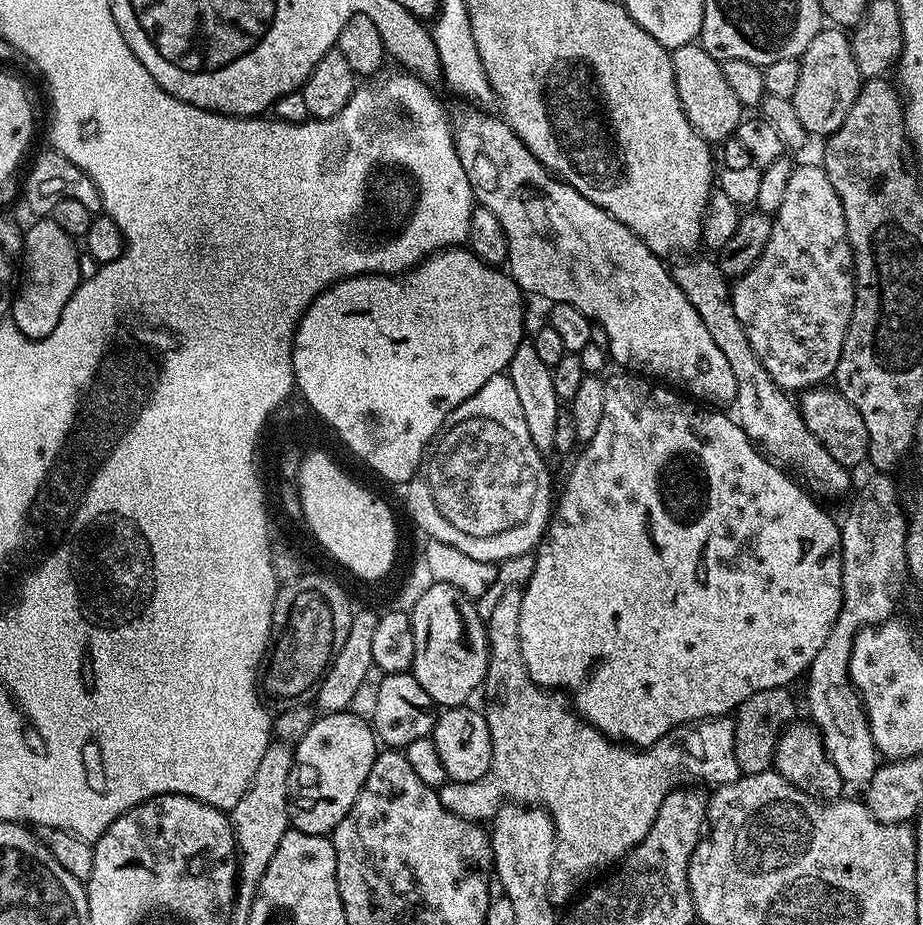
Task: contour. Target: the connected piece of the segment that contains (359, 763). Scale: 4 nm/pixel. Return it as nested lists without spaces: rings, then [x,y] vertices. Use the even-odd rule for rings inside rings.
[[[349,710],[329,712],[321,715],[306,730],[302,739],[294,745],[296,765],[292,768],[288,783],[288,819],[291,827],[298,832],[328,836],[346,818],[350,806],[354,806],[354,798],[358,798],[358,790],[366,782],[366,774],[370,774],[370,766],[374,766],[378,755],[378,741],[371,723],[358,718]]]

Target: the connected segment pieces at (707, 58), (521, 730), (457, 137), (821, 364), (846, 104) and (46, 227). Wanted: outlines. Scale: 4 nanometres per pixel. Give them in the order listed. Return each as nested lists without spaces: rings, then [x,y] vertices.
[[[699,42],[671,49],[674,78],[678,86],[678,98],[684,107],[684,113],[694,130],[703,140],[715,142],[731,137],[740,125],[742,109],[734,90],[730,90],[726,82],[726,74],[722,74],[722,63],[716,60]]]
[[[519,587],[508,588],[504,593],[501,591],[486,622],[488,669],[482,685],[482,696],[488,699],[486,715],[492,739],[490,770],[482,778],[478,778],[478,782],[445,783],[439,789],[440,801],[442,806],[446,806],[446,810],[473,822],[491,821],[505,802],[525,806],[539,805],[543,808],[551,816],[552,825],[556,827],[556,849],[552,855],[548,897],[553,905],[561,906],[564,903],[567,905],[577,895],[576,887],[579,884],[589,883],[588,876],[602,871],[603,868],[611,869],[619,865],[628,851],[638,842],[642,842],[642,838],[646,838],[650,826],[654,826],[654,818],[658,818],[662,802],[672,793],[672,789],[681,787],[685,782],[700,782],[696,780],[705,780],[711,786],[719,786],[732,784],[740,779],[742,773],[738,758],[734,756],[736,722],[732,718],[701,720],[695,726],[672,729],[659,744],[652,744],[648,748],[637,748],[609,740],[591,726],[544,728],[536,740],[536,724],[572,724],[577,723],[578,716],[570,707],[569,701],[567,704],[560,697],[563,695],[559,691],[542,688],[528,677],[518,638],[518,610],[521,602],[522,591]]]
[[[460,102],[456,109],[451,109],[452,141],[458,150],[462,170],[466,170],[466,178],[470,178],[475,203],[479,207],[490,210],[490,214],[494,214],[494,218],[498,218],[498,222],[502,222],[502,230],[506,230],[506,242],[508,243],[506,268],[516,285],[525,293],[531,294],[533,292],[536,296],[545,296],[548,302],[552,304],[569,304],[578,310],[582,310],[582,314],[586,314],[589,320],[598,325],[599,331],[600,328],[604,331],[605,338],[603,337],[603,339],[606,341],[606,351],[613,365],[621,364],[624,367],[621,369],[627,370],[629,373],[643,374],[645,377],[655,378],[668,386],[679,386],[685,393],[691,394],[697,401],[703,402],[705,405],[731,405],[736,398],[736,379],[730,370],[730,362],[726,362],[722,350],[718,350],[714,338],[710,338],[710,330],[706,330],[706,322],[702,322],[702,318],[698,318],[698,310],[694,310],[694,306],[690,306],[686,294],[672,279],[671,271],[660,265],[663,264],[661,257],[655,256],[643,244],[640,237],[635,236],[625,224],[615,220],[606,210],[594,206],[594,202],[590,202],[590,198],[582,198],[582,194],[578,194],[578,190],[574,190],[574,186],[570,186],[549,172],[547,168],[544,168],[542,162],[538,162],[538,158],[534,158],[534,154],[530,154],[530,150],[522,142],[522,138],[518,138],[518,134],[508,125],[507,120],[499,115],[496,115],[497,117],[491,116],[490,113],[483,112],[480,108],[483,107],[472,102]]]
[[[797,163],[793,167],[790,182],[786,182],[782,206],[774,213],[766,250],[762,250],[751,270],[739,277],[731,289],[734,314],[738,314],[738,322],[742,322],[754,354],[758,354],[762,366],[766,366],[766,374],[770,374],[779,388],[796,394],[835,377],[842,342],[854,310],[856,273],[852,266],[852,247],[848,241],[842,202],[819,163]]]
[[[821,27],[820,32],[814,34],[814,42],[806,46],[799,62],[798,87],[791,98],[794,111],[802,126],[806,126],[809,137],[830,137],[838,126],[842,126],[842,122],[846,122],[846,114],[850,106],[854,106],[854,98],[858,98],[862,83],[858,62],[854,62],[849,33],[842,27]]]
[[[40,218],[32,223],[34,224],[27,228],[24,235],[20,279],[12,301],[10,319],[24,337],[41,340],[57,328],[66,302],[82,282],[80,250],[75,246],[75,239],[50,218]]]

